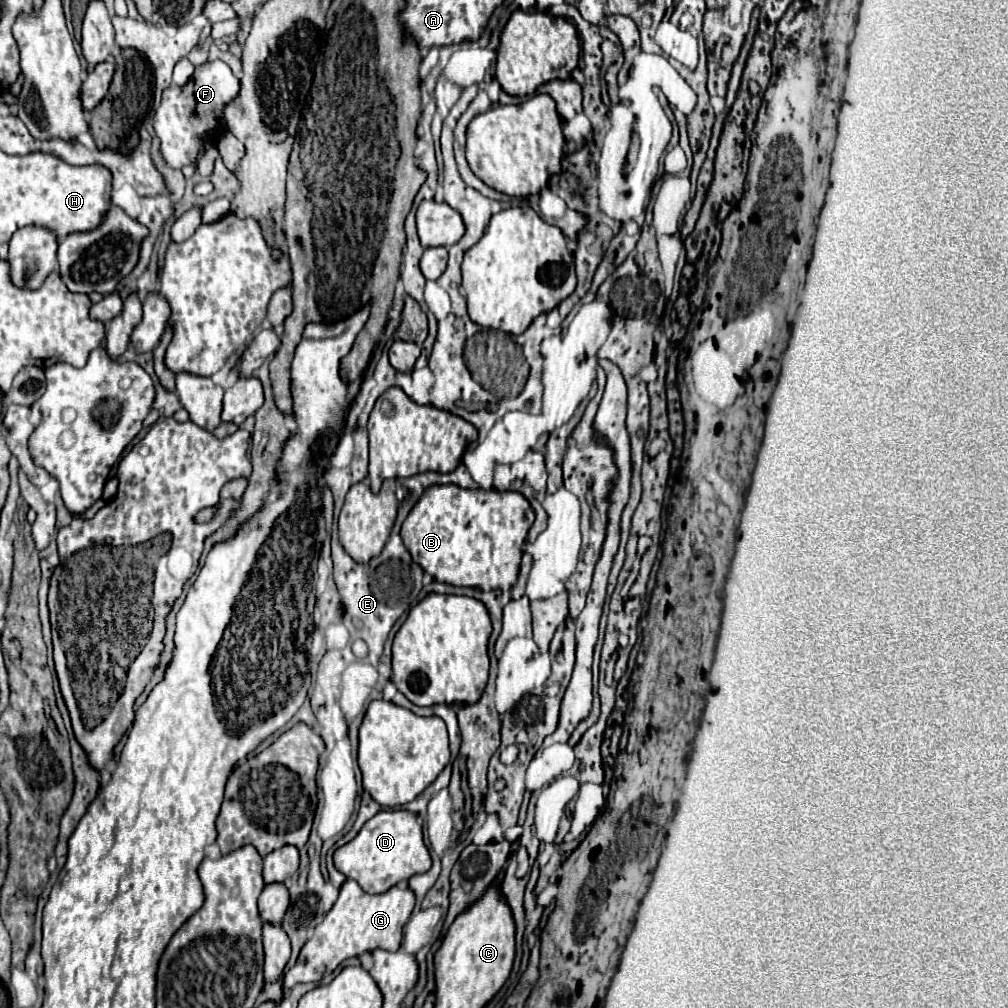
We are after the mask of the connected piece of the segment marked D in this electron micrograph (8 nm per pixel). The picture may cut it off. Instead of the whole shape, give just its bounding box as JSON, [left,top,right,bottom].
[333,809,431,893]

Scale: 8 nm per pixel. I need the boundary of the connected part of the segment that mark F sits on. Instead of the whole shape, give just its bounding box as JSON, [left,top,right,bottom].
[153,59,239,169]

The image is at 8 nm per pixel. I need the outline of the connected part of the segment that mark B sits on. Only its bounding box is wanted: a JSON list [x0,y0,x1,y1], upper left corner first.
[401,485,535,591]

